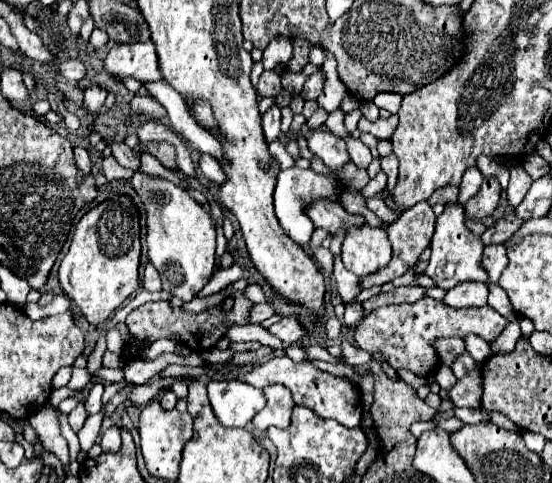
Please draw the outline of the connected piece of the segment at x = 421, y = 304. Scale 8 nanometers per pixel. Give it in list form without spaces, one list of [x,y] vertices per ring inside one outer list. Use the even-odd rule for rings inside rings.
[[[422,297],[416,303],[402,303],[402,305],[386,305],[380,309],[374,309],[370,315],[366,315],[356,331],[354,341],[360,349],[368,353],[382,353],[386,361],[394,369],[410,369],[412,373],[420,377],[428,377],[438,369],[438,353],[432,347],[432,341],[438,337],[466,337],[466,335],[478,335],[486,339],[488,343],[494,341],[502,329],[508,325],[508,319],[504,319],[500,313],[496,313],[492,307],[470,307],[470,309],[452,309],[446,307],[442,301]]]

